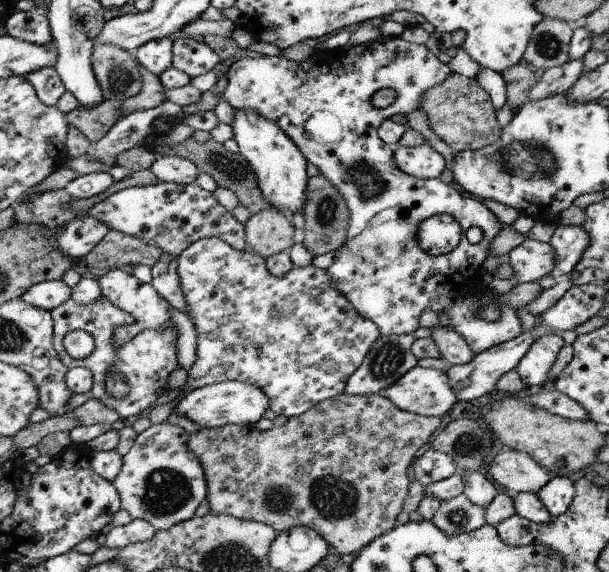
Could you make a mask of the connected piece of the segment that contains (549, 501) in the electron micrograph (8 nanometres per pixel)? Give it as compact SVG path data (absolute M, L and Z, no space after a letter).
M555 476L536 495L550 515L557 517L567 511L574 496L574 487L567 476Z

